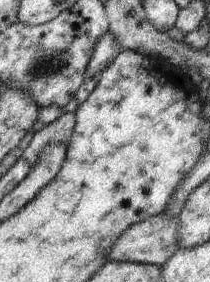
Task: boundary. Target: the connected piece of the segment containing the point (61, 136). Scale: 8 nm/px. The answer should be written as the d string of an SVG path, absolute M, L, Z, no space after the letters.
M62 113L53 123L34 134L21 156L31 167L38 160L38 153L51 142L64 145L70 140L75 125L75 113Z

